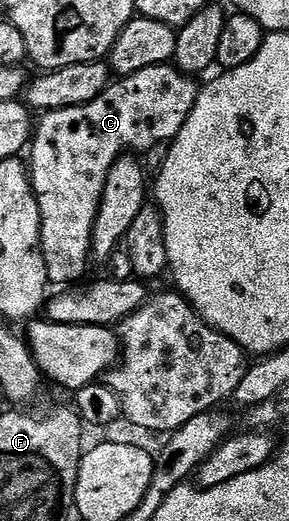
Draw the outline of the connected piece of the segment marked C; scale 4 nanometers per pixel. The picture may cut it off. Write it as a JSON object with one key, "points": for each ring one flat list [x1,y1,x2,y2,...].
{"points":[[172,63,146,67,109,84,104,93,90,103,53,109,35,122,26,164,32,179,32,193,40,208,40,250,46,263,48,280,53,286,72,287,85,280,84,272,92,257,92,228,110,167,114,167,125,151,152,149,159,141,171,143,175,139,176,132,186,123,196,102,198,85,192,81,195,80,181,73]]}

